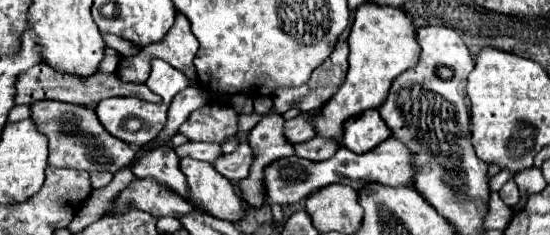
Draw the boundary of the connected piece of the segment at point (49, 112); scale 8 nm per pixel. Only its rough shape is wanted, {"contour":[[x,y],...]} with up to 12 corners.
{"contour":[[33,102],[49,166],[117,172],[137,148],[93,108]]}

